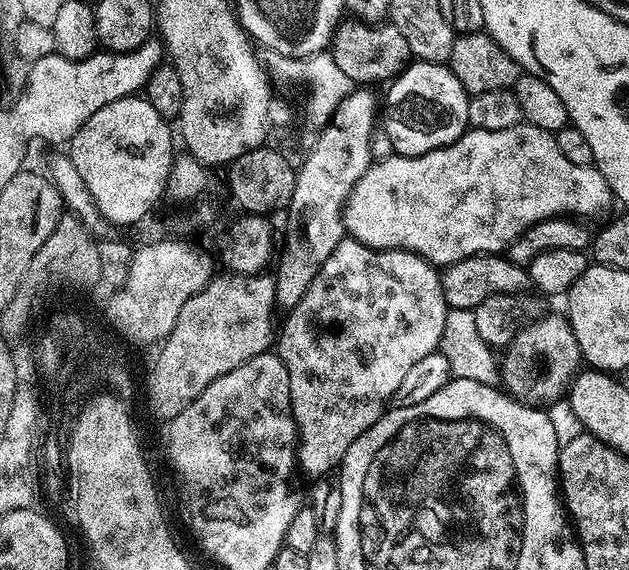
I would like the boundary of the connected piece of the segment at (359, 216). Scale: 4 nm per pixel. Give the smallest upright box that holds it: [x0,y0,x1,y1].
[344,124,613,268]

